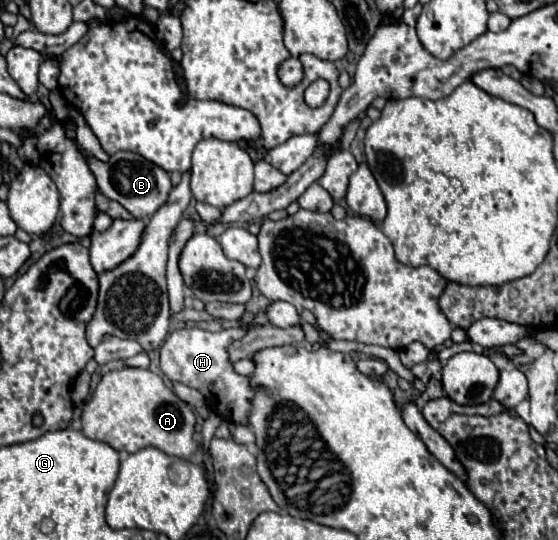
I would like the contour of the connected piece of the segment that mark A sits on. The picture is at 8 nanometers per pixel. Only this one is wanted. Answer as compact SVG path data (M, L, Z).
M124 367L120 371L106 373L82 411L84 435L88 439L108 443L120 453L136 453L142 447L156 447L168 455L190 459L198 451L194 425L196 415L192 409L150 369Z

